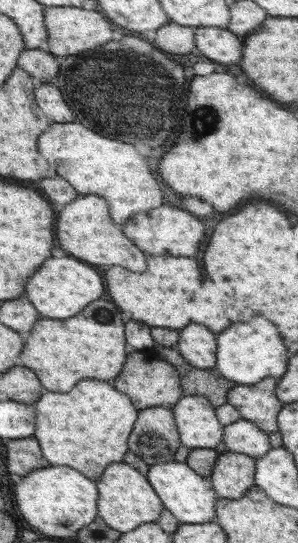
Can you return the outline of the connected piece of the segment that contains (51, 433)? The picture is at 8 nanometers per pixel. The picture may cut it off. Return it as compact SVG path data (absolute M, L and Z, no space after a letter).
M85 379L72 390L58 393L44 390L35 407L35 430L42 457L50 466L68 466L97 480L113 463L122 462L129 451L128 439L140 408L111 382Z

